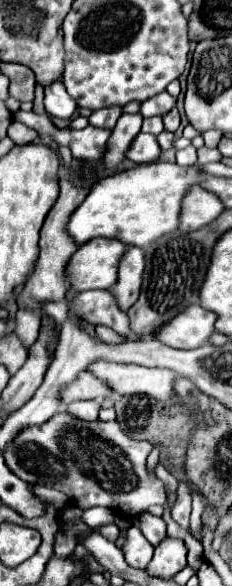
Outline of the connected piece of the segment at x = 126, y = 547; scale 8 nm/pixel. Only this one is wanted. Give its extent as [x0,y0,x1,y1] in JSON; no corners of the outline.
[121,526,153,568]

